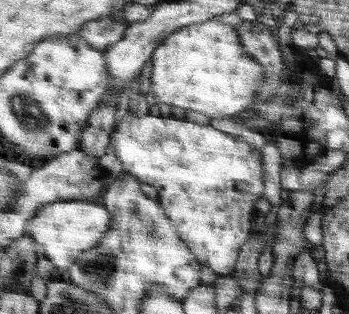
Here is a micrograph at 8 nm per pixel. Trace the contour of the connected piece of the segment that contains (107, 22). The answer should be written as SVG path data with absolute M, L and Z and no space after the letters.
M106 17L85 25L80 35L83 36L83 39L87 40L93 48L107 51L125 39L125 33L127 33L129 26L130 24L121 24L121 22L115 22L111 17Z

